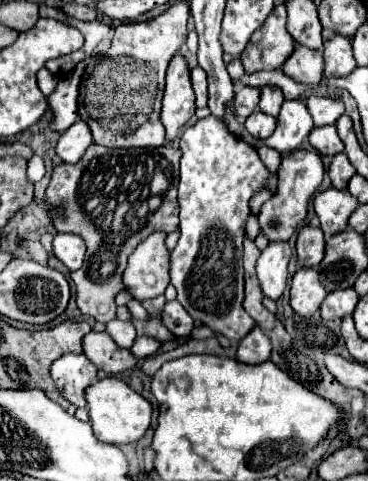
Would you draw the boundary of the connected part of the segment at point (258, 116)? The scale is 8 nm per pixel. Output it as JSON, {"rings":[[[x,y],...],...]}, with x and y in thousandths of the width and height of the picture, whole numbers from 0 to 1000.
{"rings":[[[693,231],[671,243],[666,252],[666,264],[682,281],[704,285],[704,289],[720,289],[731,285],[742,272],[747,272],[747,260],[753,260],[753,247],[726,239],[726,235],[709,235],[709,231]]]}

